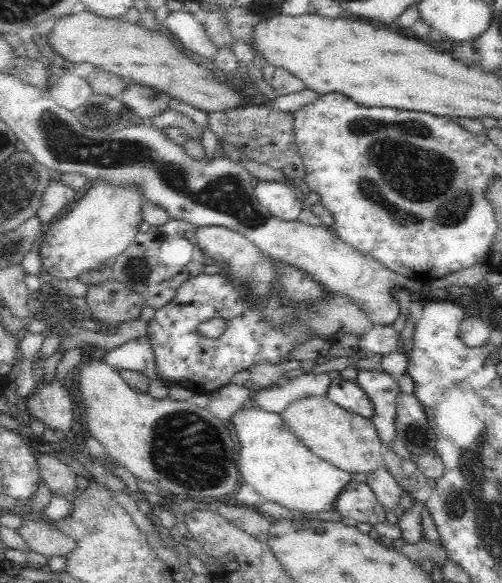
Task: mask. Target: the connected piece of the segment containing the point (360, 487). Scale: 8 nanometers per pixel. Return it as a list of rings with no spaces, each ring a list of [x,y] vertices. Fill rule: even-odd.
[[[350,481],[333,500],[331,508],[343,518],[374,525],[385,522],[384,509],[377,504],[373,492],[366,483]]]

